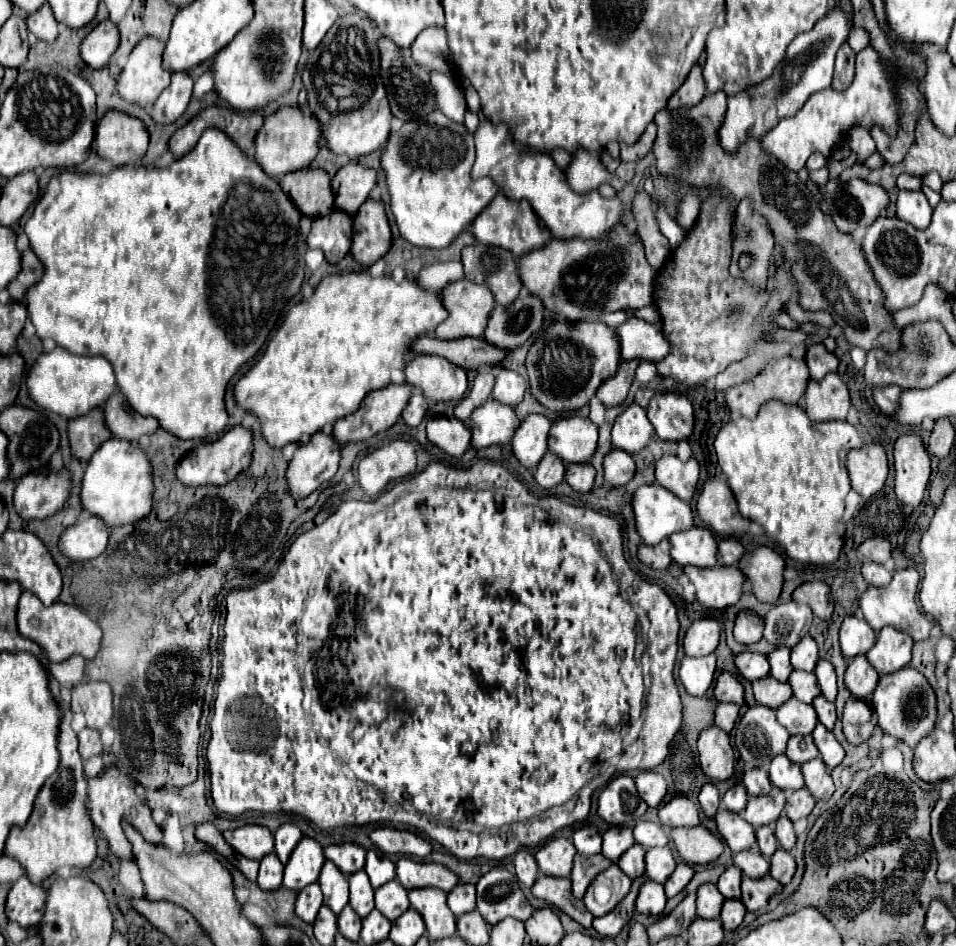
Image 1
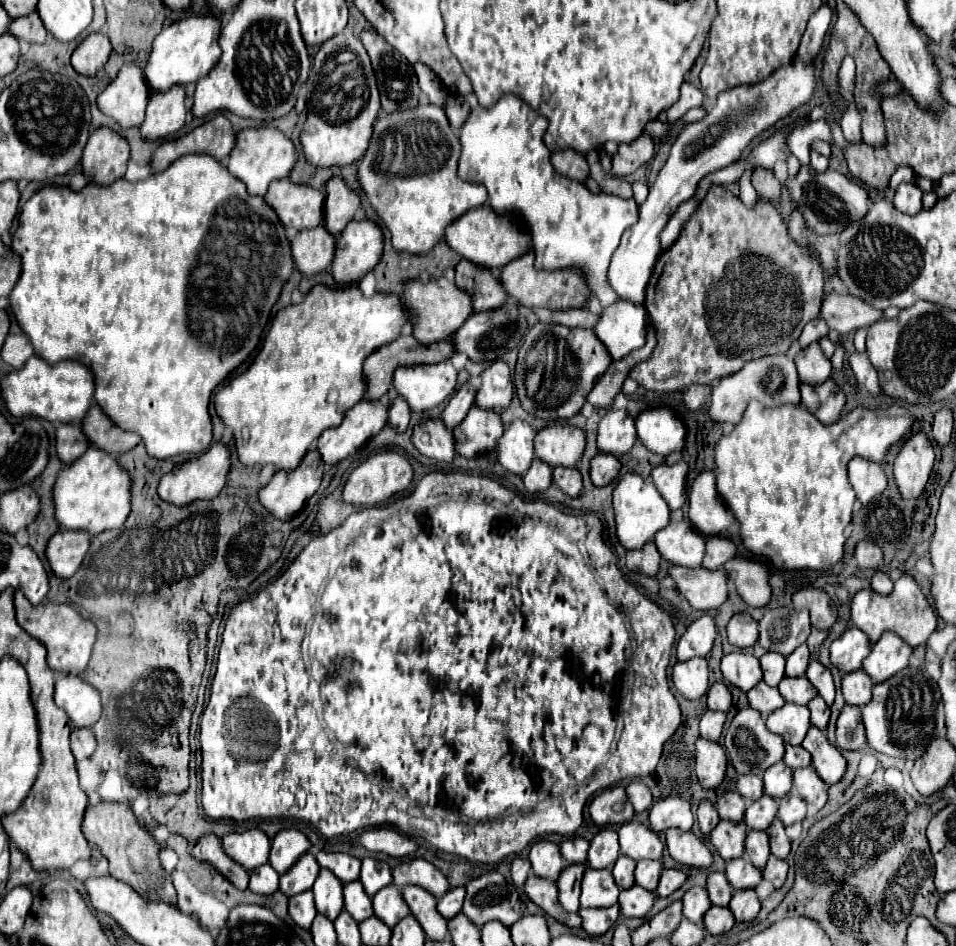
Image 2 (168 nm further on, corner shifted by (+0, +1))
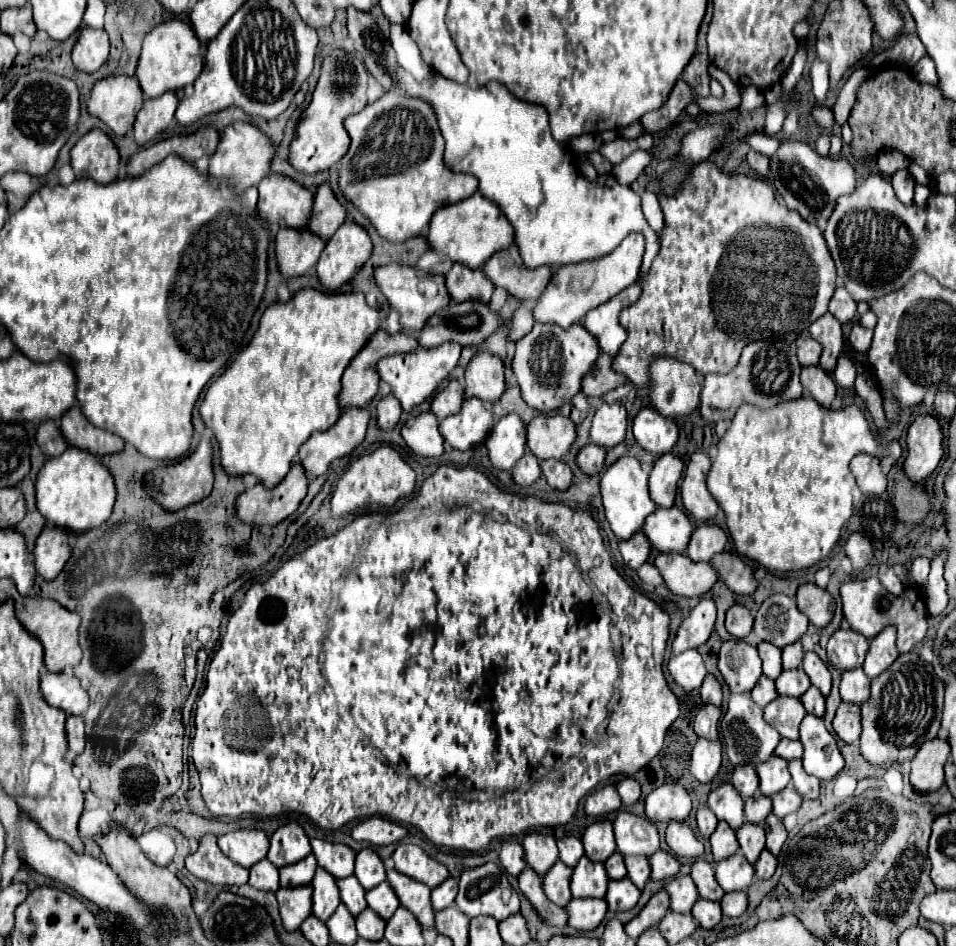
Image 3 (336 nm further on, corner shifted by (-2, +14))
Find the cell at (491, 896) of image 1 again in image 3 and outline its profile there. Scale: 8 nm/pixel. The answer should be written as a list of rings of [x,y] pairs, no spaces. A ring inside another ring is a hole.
[[[488,862],[484,866],[472,868],[472,870],[464,870],[458,878],[458,896],[456,896],[456,906],[460,912],[464,912],[468,918],[476,918],[476,916],[492,916],[498,922],[506,920],[508,916],[516,914],[520,910],[520,896],[518,892],[512,890],[512,886],[508,884],[506,874],[502,872],[500,866],[496,866],[494,862]]]

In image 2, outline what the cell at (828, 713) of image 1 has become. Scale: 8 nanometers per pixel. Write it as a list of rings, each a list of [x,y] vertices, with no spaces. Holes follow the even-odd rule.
[[[814,697],[810,703],[808,703],[808,709],[810,709],[810,719],[812,719],[812,725],[816,725],[820,731],[826,731],[826,725],[828,725],[828,719],[830,719],[830,709],[828,705],[824,703],[822,697]]]

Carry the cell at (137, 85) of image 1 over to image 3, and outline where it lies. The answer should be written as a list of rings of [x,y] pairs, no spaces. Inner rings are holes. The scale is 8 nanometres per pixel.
[[[130,76],[98,80],[88,98],[88,112],[100,118],[118,138],[126,136],[142,106],[140,86]]]

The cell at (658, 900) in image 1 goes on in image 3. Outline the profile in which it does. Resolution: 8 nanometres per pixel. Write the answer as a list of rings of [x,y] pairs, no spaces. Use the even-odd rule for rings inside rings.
[[[628,878],[612,880],[608,884],[608,894],[604,896],[604,900],[608,902],[610,912],[630,910],[630,908],[636,906],[638,898],[640,898],[640,890],[632,882],[628,882]]]

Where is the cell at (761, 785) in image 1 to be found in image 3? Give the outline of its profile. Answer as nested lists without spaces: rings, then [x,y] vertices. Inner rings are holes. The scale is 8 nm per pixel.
[[[750,764],[736,766],[732,772],[732,786],[738,790],[742,798],[750,798],[752,794],[758,792],[758,774]]]

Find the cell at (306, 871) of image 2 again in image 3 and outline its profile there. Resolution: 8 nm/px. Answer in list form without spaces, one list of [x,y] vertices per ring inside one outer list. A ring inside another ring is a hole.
[[[310,854],[308,858],[292,864],[292,866],[282,866],[278,870],[280,874],[280,886],[306,886],[312,882],[316,872],[316,858]]]

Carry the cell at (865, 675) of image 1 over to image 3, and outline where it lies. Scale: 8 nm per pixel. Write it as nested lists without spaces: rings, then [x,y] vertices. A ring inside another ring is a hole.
[[[862,668],[846,670],[840,682],[840,698],[848,704],[864,704],[870,694],[870,678]]]

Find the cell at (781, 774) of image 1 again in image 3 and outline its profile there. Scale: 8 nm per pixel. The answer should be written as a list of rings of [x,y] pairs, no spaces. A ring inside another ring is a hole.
[[[772,756],[768,762],[756,764],[756,774],[760,778],[760,792],[764,796],[772,796],[780,790],[784,790],[790,784],[790,774],[788,774],[788,762]]]

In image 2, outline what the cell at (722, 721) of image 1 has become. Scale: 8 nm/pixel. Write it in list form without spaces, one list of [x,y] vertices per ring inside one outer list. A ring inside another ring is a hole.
[[[706,711],[700,721],[700,735],[712,741],[718,741],[722,735],[722,727],[726,723],[726,713],[722,711]]]

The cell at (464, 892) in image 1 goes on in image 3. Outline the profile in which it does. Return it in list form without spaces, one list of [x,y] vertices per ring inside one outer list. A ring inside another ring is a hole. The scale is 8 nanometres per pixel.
[[[448,878],[446,882],[442,882],[440,886],[436,886],[432,890],[432,908],[438,912],[438,910],[444,910],[444,908],[452,906],[456,894],[458,894],[458,880]]]

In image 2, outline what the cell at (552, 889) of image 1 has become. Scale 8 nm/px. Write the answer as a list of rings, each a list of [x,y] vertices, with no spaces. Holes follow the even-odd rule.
[[[530,873],[526,885],[524,885],[526,895],[530,897],[530,901],[534,901],[542,911],[546,911],[548,915],[552,915],[556,921],[568,925],[568,927],[580,927],[582,917],[578,913],[568,913],[562,911],[562,905],[558,903],[558,885],[550,879],[542,879],[536,877],[534,873]]]

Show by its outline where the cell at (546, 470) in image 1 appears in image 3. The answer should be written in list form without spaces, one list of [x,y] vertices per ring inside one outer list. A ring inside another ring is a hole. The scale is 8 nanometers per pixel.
[[[530,452],[524,454],[524,458],[520,458],[520,462],[516,462],[516,466],[512,468],[512,480],[526,488],[530,484],[534,484],[540,478],[540,464],[538,458],[534,458]]]

